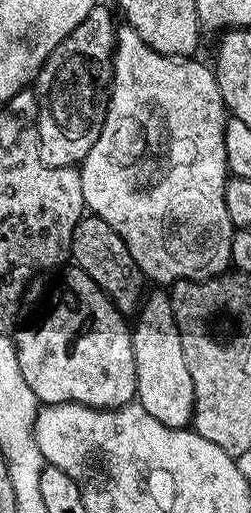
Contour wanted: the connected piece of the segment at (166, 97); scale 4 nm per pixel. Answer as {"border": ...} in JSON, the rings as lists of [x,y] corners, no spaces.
{"border":[[[120,24],[115,42],[115,59],[111,62],[111,87],[105,123],[101,127],[101,135],[97,135],[97,143],[89,147],[89,155],[85,155],[79,169],[86,208],[94,216],[105,219],[105,223],[109,223],[109,227],[113,227],[113,231],[117,231],[117,235],[125,239],[125,247],[129,247],[129,255],[133,255],[144,278],[151,280],[152,277],[155,281],[167,281],[166,283],[207,281],[210,277],[218,277],[219,274],[228,272],[231,265],[233,226],[229,219],[229,211],[225,208],[225,187],[229,180],[225,159],[225,127],[229,114],[223,105],[221,91],[217,87],[214,68],[210,64],[202,65],[195,60],[191,57],[170,57],[158,53],[153,47],[149,47],[149,43],[145,43],[145,39],[141,39],[141,35],[137,35],[137,31],[133,31],[130,25]]]}

